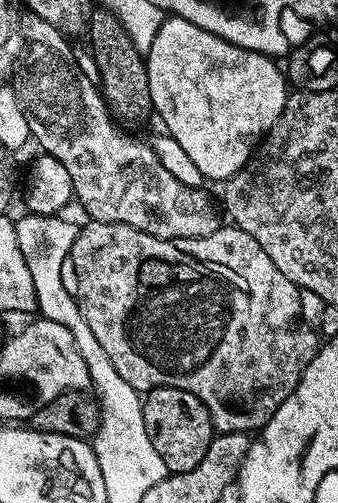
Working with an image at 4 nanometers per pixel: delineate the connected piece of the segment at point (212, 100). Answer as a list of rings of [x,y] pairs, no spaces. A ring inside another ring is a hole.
[[[165,17],[153,38],[154,44],[146,48],[146,61],[155,117],[164,121],[163,129],[182,144],[205,180],[223,184],[244,168],[264,141],[264,135],[272,129],[278,116],[282,116],[290,93],[285,71],[281,67],[279,70],[269,55],[230,44],[222,36],[214,36],[214,32],[206,32],[206,28],[190,24],[188,18]]]

